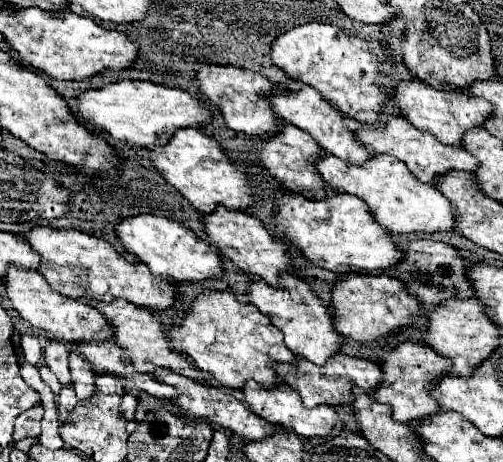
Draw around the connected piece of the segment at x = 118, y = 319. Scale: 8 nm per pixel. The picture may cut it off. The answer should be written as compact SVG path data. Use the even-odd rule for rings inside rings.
M85 298L83 302L91 304L93 308L97 308L107 320L109 320L109 326L113 328L113 340L129 354L129 360L135 368L135 372L143 372L143 374L151 374L155 368L169 368L173 372L179 372L187 378L193 378L197 382L205 382L207 374L203 374L197 366L193 366L183 354L177 354L171 344L169 344L169 338L165 336L163 332L163 326L151 316L151 312L147 308L139 308L123 298L115 298L113 302L97 302L97 300L91 300L91 298Z

